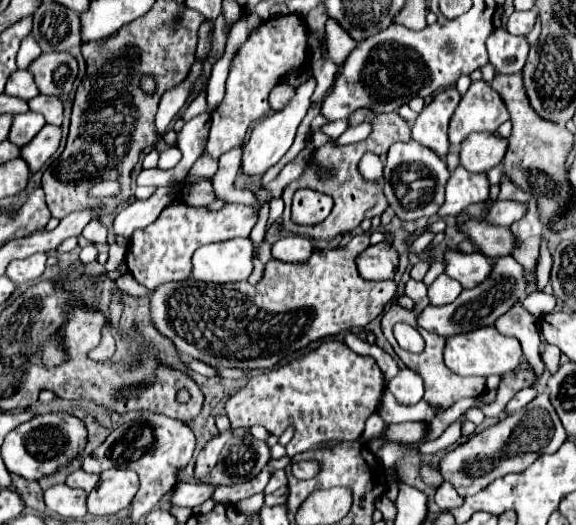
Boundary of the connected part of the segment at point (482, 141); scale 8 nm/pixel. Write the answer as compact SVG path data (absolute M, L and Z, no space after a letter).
M472 133L462 141L460 163L472 173L486 173L502 163L508 139L498 133Z

